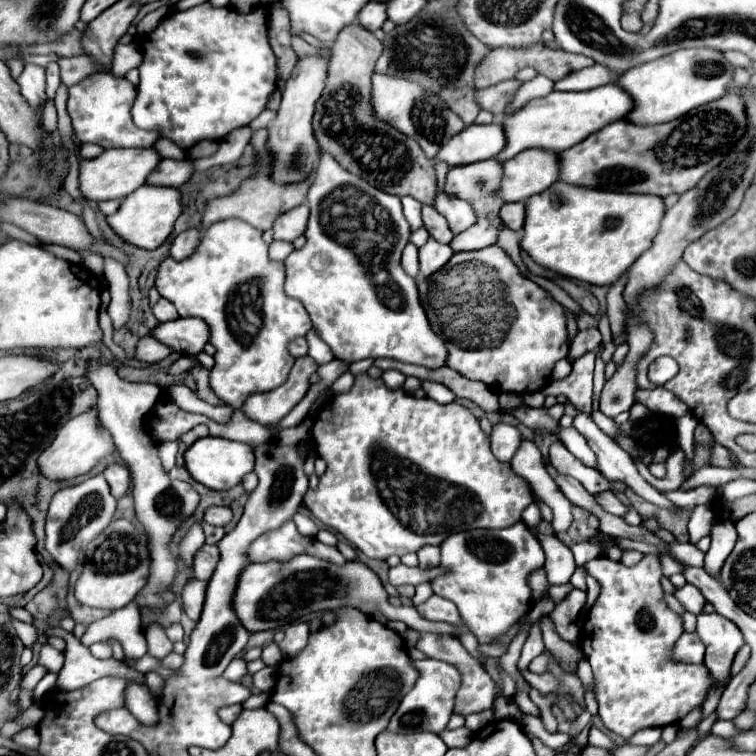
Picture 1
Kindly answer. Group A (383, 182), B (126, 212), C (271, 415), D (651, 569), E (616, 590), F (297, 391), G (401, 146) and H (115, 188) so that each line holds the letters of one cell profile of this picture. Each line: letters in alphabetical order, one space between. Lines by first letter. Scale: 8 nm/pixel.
A G
B
C F
D E
H

